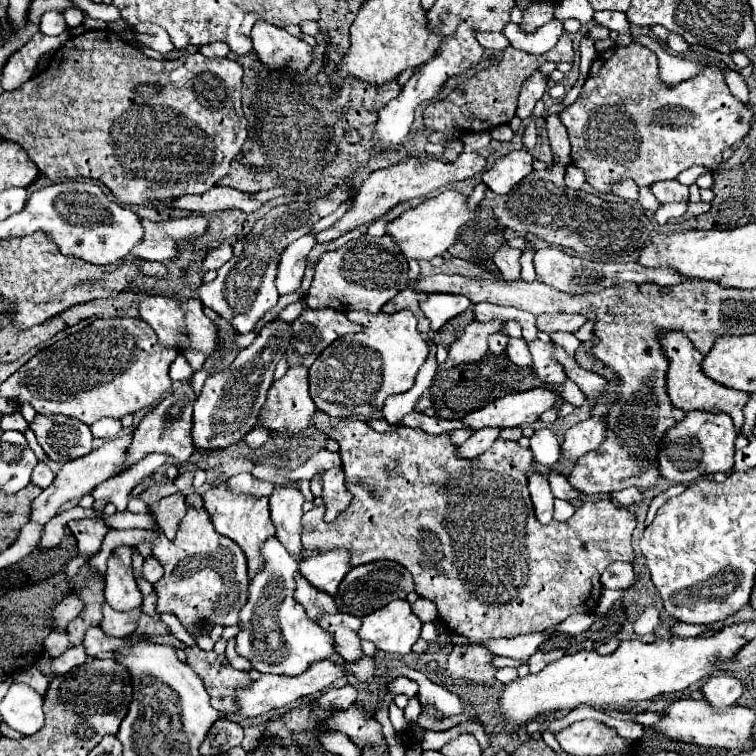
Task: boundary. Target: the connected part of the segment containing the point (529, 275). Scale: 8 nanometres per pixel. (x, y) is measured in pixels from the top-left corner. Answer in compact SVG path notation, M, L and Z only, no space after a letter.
M526 252L526 254L522 254L522 280L524 282L532 282L532 280L536 280L536 272L534 272L534 264L532 264L532 254L534 252Z

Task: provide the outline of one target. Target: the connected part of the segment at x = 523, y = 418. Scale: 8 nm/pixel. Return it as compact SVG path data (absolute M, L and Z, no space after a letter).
M532 388L498 398L488 406L466 414L462 420L470 426L470 430L480 430L486 426L528 426L534 424L546 410L554 408L558 398L560 394L548 388Z

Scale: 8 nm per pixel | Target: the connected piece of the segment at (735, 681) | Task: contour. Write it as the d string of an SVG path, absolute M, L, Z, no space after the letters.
M730 674L712 676L704 684L704 698L714 708L726 708L726 706L736 704L736 700L742 696L742 686L744 686L742 680Z

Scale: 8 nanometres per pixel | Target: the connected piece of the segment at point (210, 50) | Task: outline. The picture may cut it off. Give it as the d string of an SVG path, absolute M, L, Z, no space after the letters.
M222 44L222 46L200 46L198 52L204 56L210 56L210 58L224 58L224 56L228 56L230 48L226 44Z

